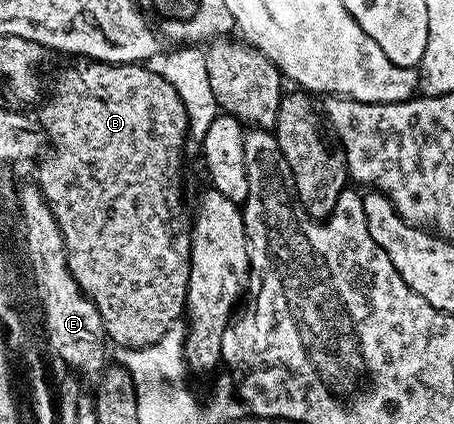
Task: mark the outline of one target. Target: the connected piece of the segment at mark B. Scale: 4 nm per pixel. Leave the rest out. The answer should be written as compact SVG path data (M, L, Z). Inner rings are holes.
M81 59L70 69L65 69L57 77L57 86L49 102L41 109L39 124L45 131L51 148L40 158L41 166L37 169L35 184L40 189L43 199L49 204L51 215L59 223L59 231L63 231L63 243L67 251L67 263L75 283L85 292L90 301L95 303L99 315L103 319L105 336L117 347L142 349L153 345L172 325L178 324L185 313L185 286L189 276L189 239L191 221L185 218L185 201L181 198L181 160L187 157L186 144L189 136L189 119L184 109L183 99L175 87L155 70L146 68L144 64L109 65L105 61Z

